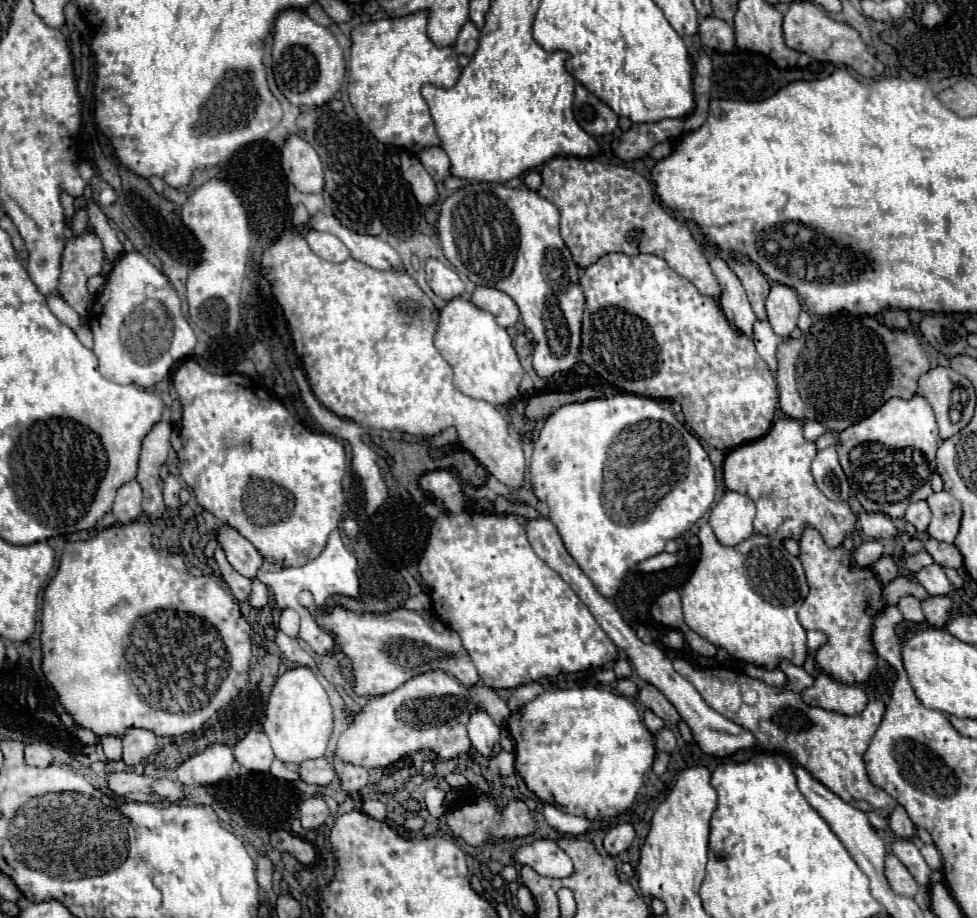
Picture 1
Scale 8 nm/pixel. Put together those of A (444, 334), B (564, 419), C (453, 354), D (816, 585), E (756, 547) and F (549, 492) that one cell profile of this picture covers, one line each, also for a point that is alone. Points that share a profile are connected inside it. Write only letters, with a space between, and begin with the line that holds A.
A C
B F
D
E

